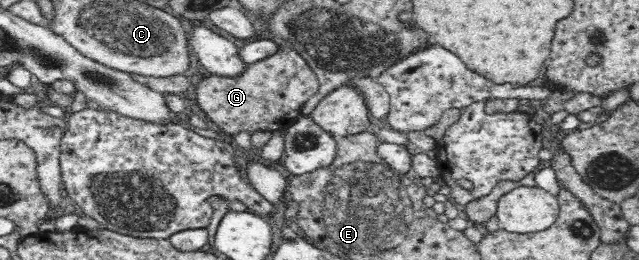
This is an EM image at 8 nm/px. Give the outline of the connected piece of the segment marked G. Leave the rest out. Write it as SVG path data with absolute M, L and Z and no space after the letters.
M278 45L278 49L272 55L247 65L242 73L234 77L211 74L194 86L198 107L218 126L228 140L242 131L246 131L251 136L256 131L275 132L289 128L302 115L302 106L318 91L319 87L318 78L306 60L290 46L283 45Z

